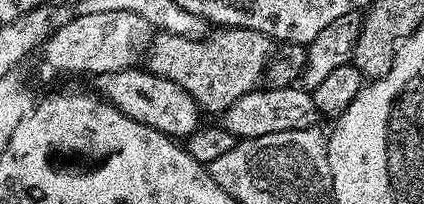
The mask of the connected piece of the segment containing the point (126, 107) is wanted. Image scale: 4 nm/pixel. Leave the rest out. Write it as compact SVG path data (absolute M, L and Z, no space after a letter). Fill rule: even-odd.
M145 66L105 72L93 77L92 84L93 91L112 106L116 106L120 114L141 124L152 126L166 136L182 140L200 126L202 114L192 96L176 83L163 76L152 74Z

